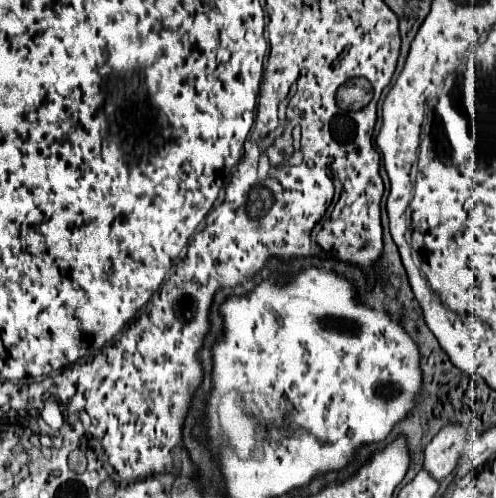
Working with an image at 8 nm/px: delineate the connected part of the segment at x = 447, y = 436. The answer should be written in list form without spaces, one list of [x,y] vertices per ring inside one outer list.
[[[458,424],[444,426],[424,450],[424,470],[430,472],[430,476],[440,482],[454,470],[460,452],[464,450],[464,444],[466,428]]]

